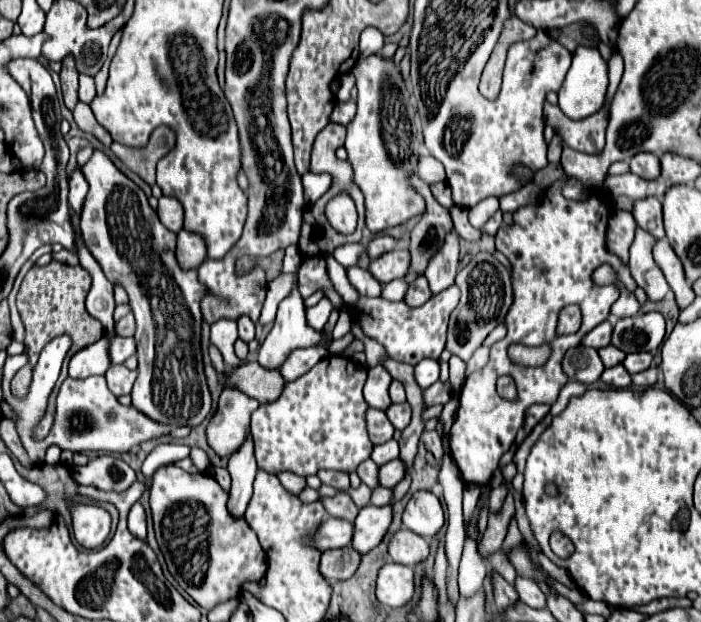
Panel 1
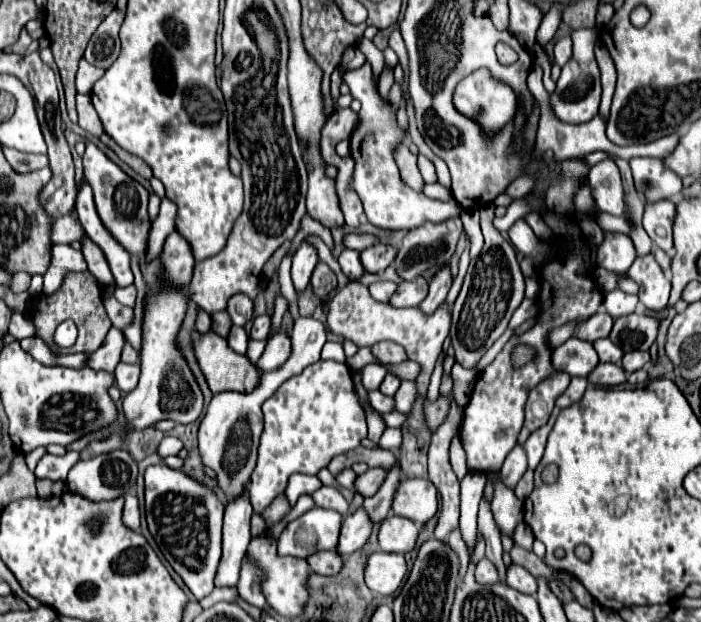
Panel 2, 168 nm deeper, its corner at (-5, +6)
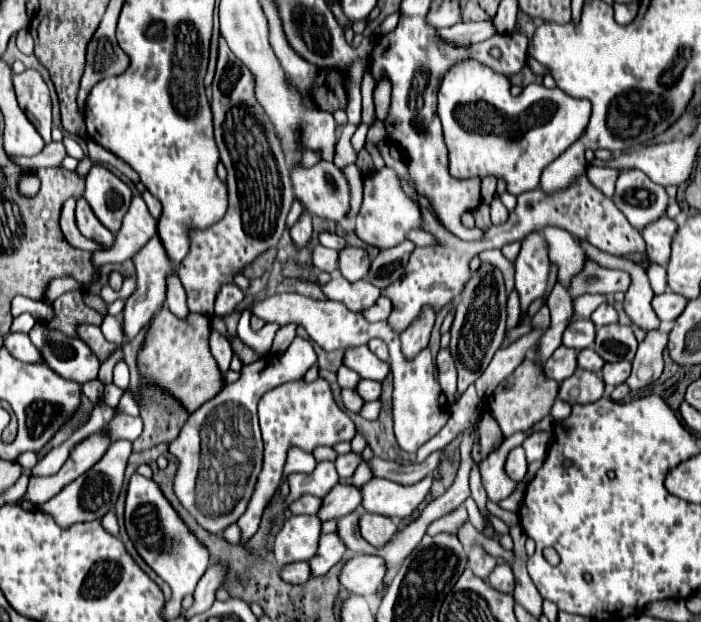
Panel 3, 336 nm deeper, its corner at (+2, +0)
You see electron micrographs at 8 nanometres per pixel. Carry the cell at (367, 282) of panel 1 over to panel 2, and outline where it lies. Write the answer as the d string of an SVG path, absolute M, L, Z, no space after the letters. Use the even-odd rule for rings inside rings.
M344 249L338 257L338 263L340 263L344 275L352 281L358 281L366 273L362 267L362 261L360 261L360 253L356 253L352 249Z

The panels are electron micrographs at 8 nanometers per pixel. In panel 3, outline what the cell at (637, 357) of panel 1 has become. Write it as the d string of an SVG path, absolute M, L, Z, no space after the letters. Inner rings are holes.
M617 361L617 363L605 363L601 369L601 379L605 383L605 389L611 391L619 383L625 383L631 373L631 363L629 361Z

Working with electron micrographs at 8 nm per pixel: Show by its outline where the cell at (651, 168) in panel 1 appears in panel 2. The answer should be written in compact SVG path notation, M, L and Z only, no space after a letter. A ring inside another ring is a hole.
M634 157L630 159L634 187L636 191L644 193L646 203L672 199L682 193L682 179L672 173L660 159L654 157Z

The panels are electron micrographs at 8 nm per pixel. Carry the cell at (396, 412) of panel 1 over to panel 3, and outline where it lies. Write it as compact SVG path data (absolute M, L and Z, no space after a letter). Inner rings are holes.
M341 389L341 401L343 401L343 407L353 413L359 413L363 405L363 399L353 389Z

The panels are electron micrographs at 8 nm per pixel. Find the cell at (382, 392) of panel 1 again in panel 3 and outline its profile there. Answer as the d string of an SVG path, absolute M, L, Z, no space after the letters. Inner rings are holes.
M341 365L341 367L337 369L337 383L339 383L341 387L355 389L357 379L359 379L359 375L357 375L353 369L349 369L349 367L345 367L345 365Z

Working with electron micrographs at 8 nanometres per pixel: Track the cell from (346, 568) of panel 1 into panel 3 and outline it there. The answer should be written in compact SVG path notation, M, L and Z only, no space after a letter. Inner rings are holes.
M289 563L289 565L283 565L281 571L279 571L279 577L287 583L305 583L309 579L309 565L307 563Z

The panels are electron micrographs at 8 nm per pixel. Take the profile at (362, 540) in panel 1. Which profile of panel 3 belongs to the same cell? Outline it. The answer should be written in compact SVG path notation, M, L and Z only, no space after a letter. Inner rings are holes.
M329 533L329 535L321 535L319 539L319 549L315 553L313 559L309 559L309 567L311 567L311 577L319 577L325 575L335 563L339 563L345 555L345 545L337 539L337 533Z

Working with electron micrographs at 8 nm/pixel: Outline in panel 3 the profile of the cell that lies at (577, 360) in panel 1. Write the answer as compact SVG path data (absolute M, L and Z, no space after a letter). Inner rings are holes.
M563 345L557 347L555 353L543 365L545 375L549 379L555 379L557 383L561 383L569 375L573 375L575 369L577 369L577 351L569 349L569 347L563 347Z

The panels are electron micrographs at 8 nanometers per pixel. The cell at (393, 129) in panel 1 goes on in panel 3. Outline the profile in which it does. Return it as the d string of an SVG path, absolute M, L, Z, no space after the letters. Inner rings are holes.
M389 167L383 171L377 171L375 175L365 177L365 193L363 193L363 203L357 213L357 225L355 225L355 235L373 247L379 249L389 249L405 241L405 235L411 229L421 229L421 213L417 211L417 205L409 203L405 199L405 193L401 191L397 183L397 173Z

